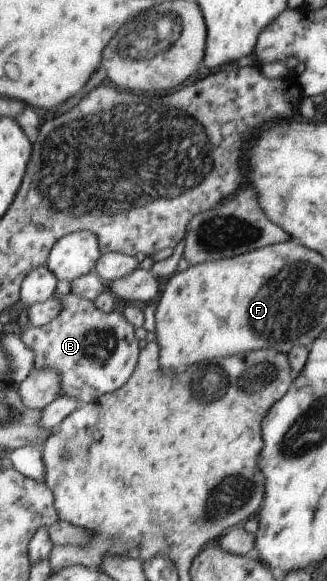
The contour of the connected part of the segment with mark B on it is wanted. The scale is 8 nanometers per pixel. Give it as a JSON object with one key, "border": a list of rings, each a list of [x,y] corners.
{"border":[[[46,265],[26,276],[22,286],[22,303],[32,305],[47,300],[60,300],[62,312],[44,326],[28,325],[20,338],[26,347],[34,351],[34,370],[56,368],[60,372],[58,397],[76,398],[79,407],[82,407],[106,394],[114,393],[129,382],[140,360],[139,340],[133,324],[120,312],[100,312],[89,299],[71,293],[58,296],[57,282],[56,276]]]}

